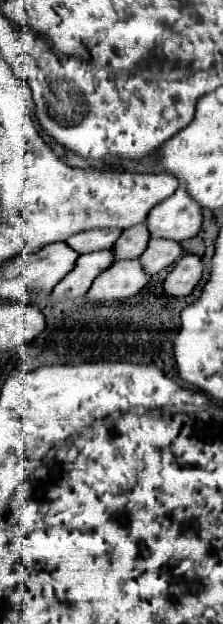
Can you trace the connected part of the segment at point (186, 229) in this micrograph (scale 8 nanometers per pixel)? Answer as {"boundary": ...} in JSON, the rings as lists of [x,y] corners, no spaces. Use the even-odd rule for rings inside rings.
{"boundary":[[[177,188],[169,198],[149,210],[149,220],[145,224],[149,238],[181,242],[193,238],[199,232],[201,222],[201,208],[197,208],[197,204],[185,196],[185,188]]]}

